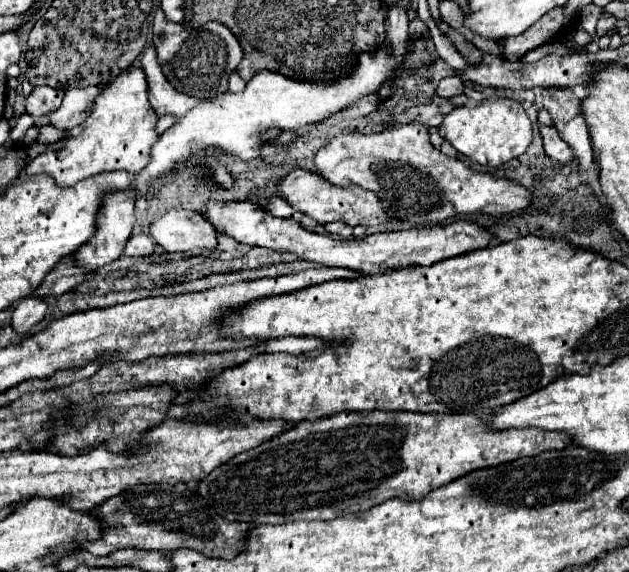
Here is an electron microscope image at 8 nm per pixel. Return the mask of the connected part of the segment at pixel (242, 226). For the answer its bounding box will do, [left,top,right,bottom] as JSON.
[206,201,494,275]

